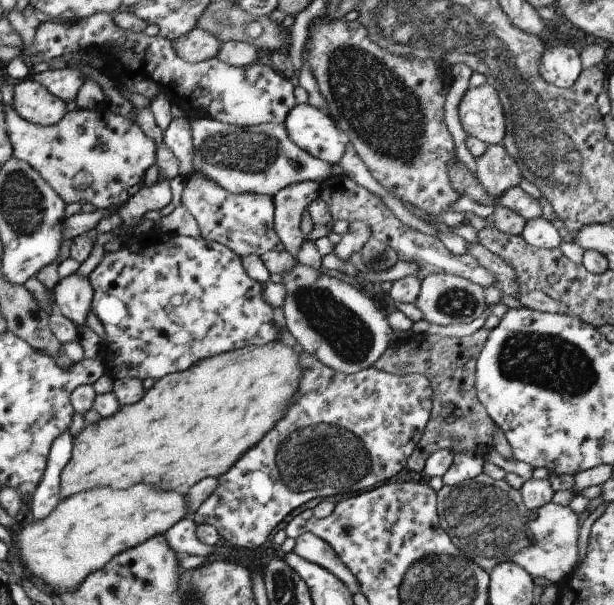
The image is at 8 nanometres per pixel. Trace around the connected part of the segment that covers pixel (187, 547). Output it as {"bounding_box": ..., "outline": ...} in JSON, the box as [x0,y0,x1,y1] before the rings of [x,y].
{"bounding_box":[164,517,217,556],"outline":[[[185,517],[170,527],[169,531],[164,534],[164,539],[168,541],[168,545],[174,549],[174,553],[179,556],[208,556],[216,554],[217,547],[209,547],[200,543],[196,537],[197,524],[193,521],[192,517]]]}

